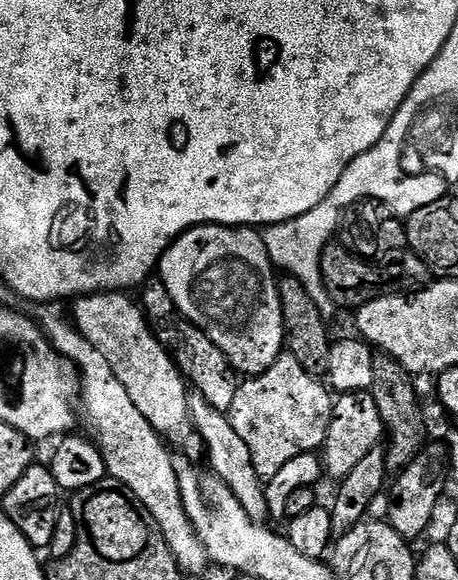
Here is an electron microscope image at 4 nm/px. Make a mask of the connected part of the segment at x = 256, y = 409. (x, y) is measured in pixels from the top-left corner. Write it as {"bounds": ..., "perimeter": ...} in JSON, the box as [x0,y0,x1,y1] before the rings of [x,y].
{"bounds":[229,352,333,472],"perimeter":[[[284,352],[265,373],[240,381],[237,396],[233,396],[229,417],[237,428],[237,436],[245,440],[253,456],[253,464],[260,471],[274,472],[289,464],[289,460],[318,451],[322,447],[333,417],[333,394],[316,375],[305,372],[305,368],[301,368],[297,356]]]}

